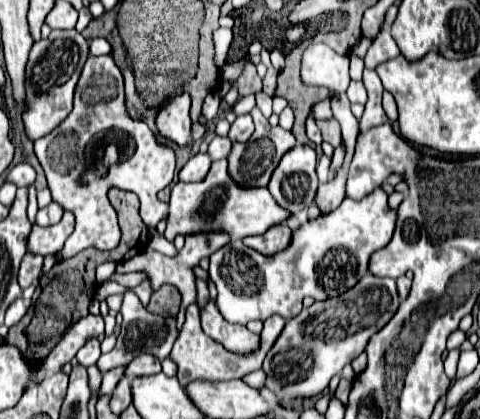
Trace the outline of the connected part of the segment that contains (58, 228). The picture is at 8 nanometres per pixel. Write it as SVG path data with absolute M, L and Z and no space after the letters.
M64 212L64 218L48 228L40 228L38 224L32 226L28 238L28 252L32 254L58 254L74 230L74 216L72 212Z

